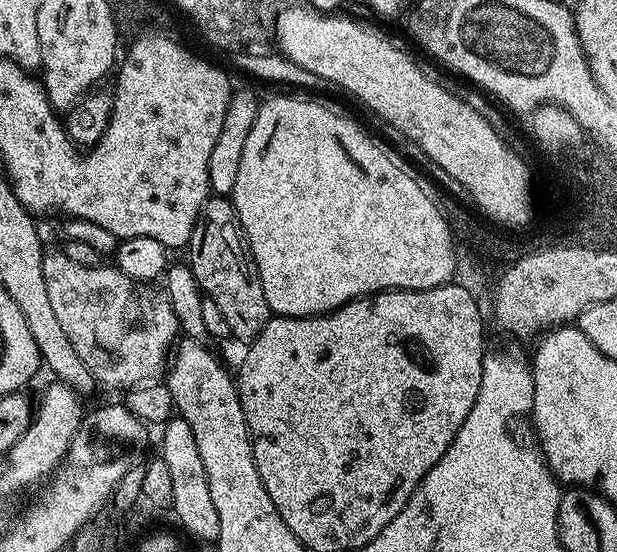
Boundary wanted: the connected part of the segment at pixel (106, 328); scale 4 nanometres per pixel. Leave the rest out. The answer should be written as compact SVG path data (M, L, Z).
M63 252L44 253L43 279L49 288L49 304L53 304L61 329L65 331L65 336L69 336L69 344L77 348L77 356L85 360L85 368L93 372L96 383L103 385L104 382L107 386L116 386L120 392L126 392L136 386L158 383L166 375L173 347L181 334L177 312L173 312L173 304L169 304L166 289L150 282L133 280L115 268L106 270L94 264L77 264Z

